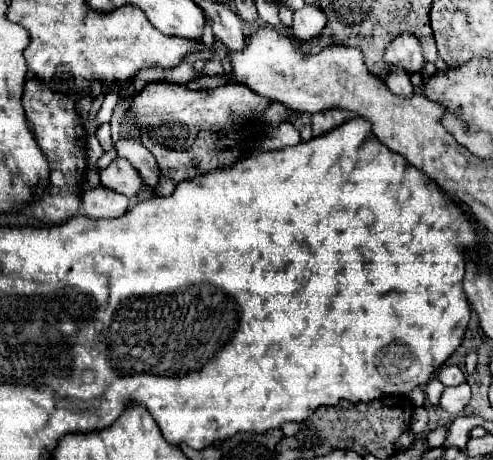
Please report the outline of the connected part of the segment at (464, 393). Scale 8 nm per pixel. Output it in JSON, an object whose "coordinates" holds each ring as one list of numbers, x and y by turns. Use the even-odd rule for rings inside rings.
{"coordinates":[[463,382,463,384,455,386,455,388,445,388,443,394,441,394,439,406,443,410,447,410,449,414,457,416,457,414,461,414,467,408,469,400,471,400,471,390,469,390,469,384]]}

